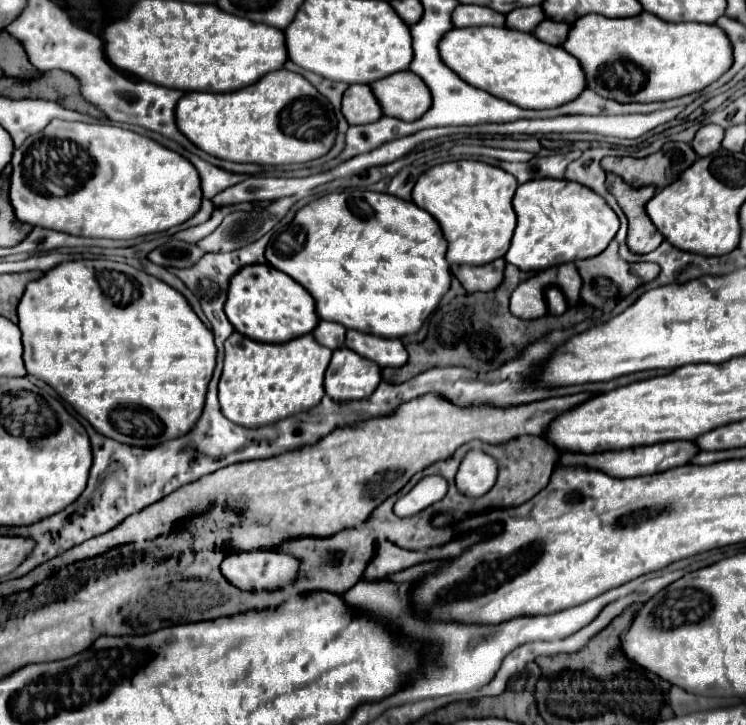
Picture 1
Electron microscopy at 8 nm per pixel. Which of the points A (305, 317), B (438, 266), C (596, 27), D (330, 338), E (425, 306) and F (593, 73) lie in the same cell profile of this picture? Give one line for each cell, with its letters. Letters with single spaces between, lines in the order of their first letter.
A
B E
C F
D

